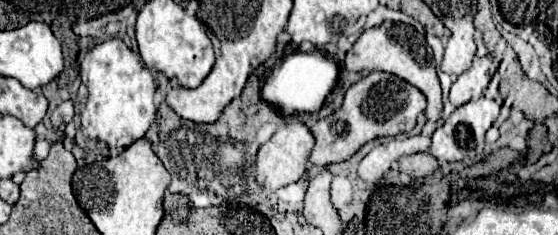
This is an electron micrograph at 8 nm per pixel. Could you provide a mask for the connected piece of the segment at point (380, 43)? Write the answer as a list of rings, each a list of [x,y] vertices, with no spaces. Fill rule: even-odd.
[[[408,19],[408,25],[386,21],[380,27],[366,29],[358,37],[358,41],[352,45],[352,49],[346,53],[346,59],[344,59],[346,71],[350,71],[350,73],[384,71],[384,73],[392,73],[392,75],[408,81],[410,85],[416,85],[416,89],[420,89],[428,101],[424,113],[426,113],[428,121],[434,121],[434,123],[440,119],[440,113],[444,115],[444,111],[446,111],[448,89],[452,85],[452,77],[444,75],[440,71],[440,57],[436,57],[436,63],[438,63],[440,81],[436,77],[436,67],[432,61],[432,49],[428,47],[428,43],[424,39],[424,27],[414,19]],[[440,85],[442,85],[442,91],[440,91]],[[442,97],[444,97],[444,111],[442,111]]]

